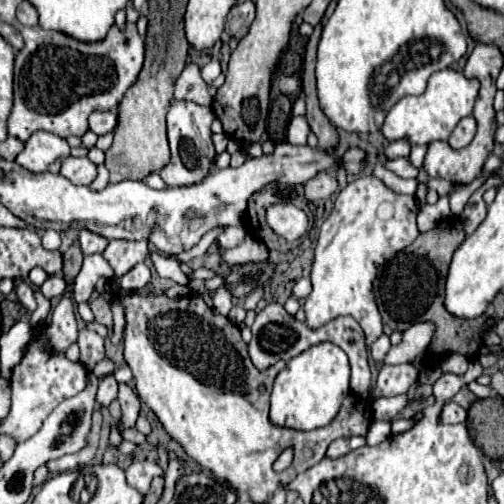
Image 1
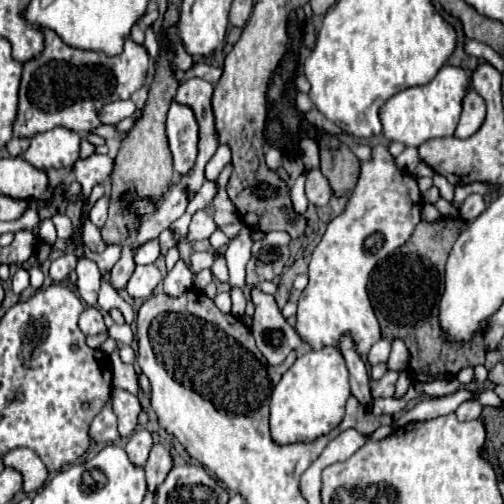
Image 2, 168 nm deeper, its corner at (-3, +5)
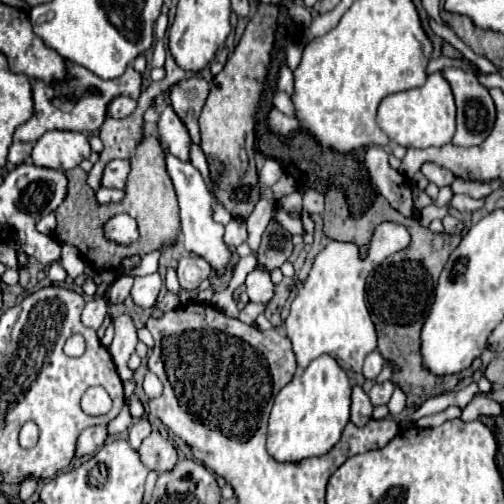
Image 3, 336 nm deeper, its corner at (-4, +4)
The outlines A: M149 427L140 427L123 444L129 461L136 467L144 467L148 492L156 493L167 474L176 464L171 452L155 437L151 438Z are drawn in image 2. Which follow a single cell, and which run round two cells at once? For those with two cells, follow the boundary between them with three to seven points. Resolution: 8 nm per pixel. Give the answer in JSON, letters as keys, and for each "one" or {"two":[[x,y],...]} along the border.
{"A":{"two":[[156,439],[150,447],[144,467]]}}

